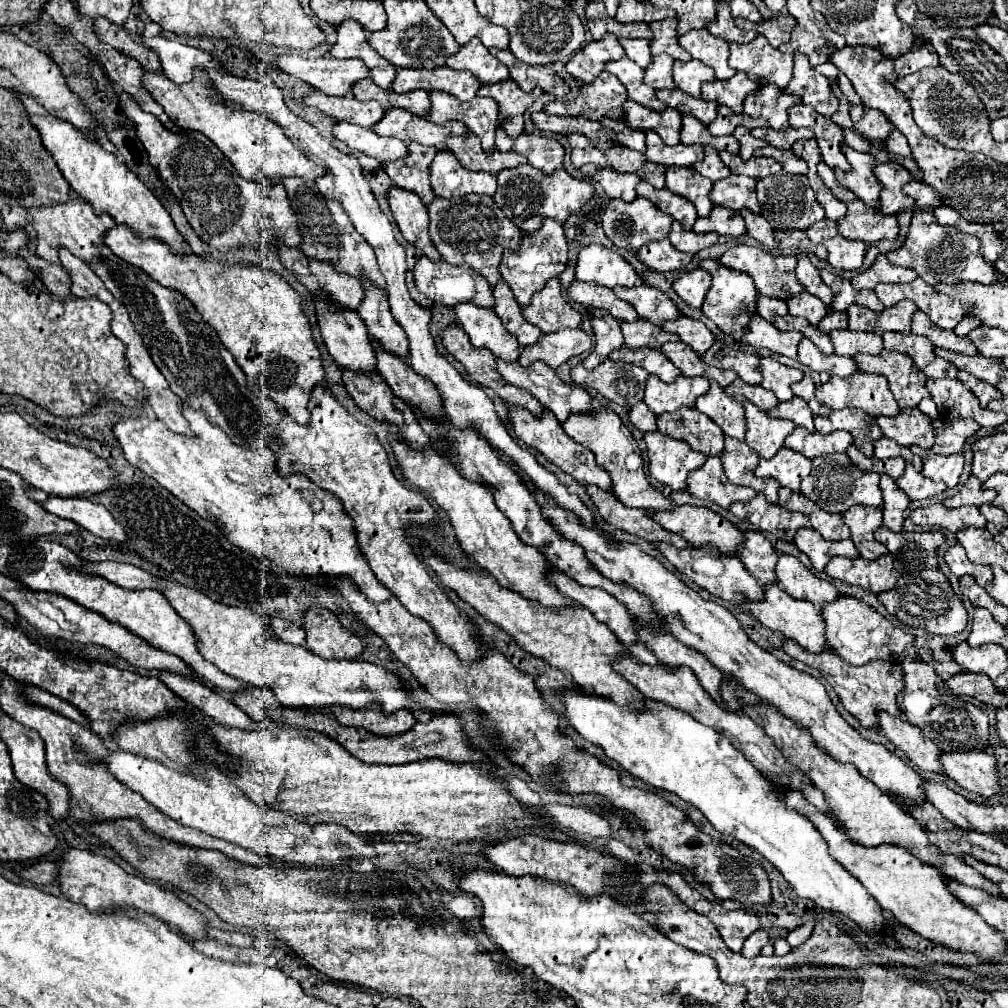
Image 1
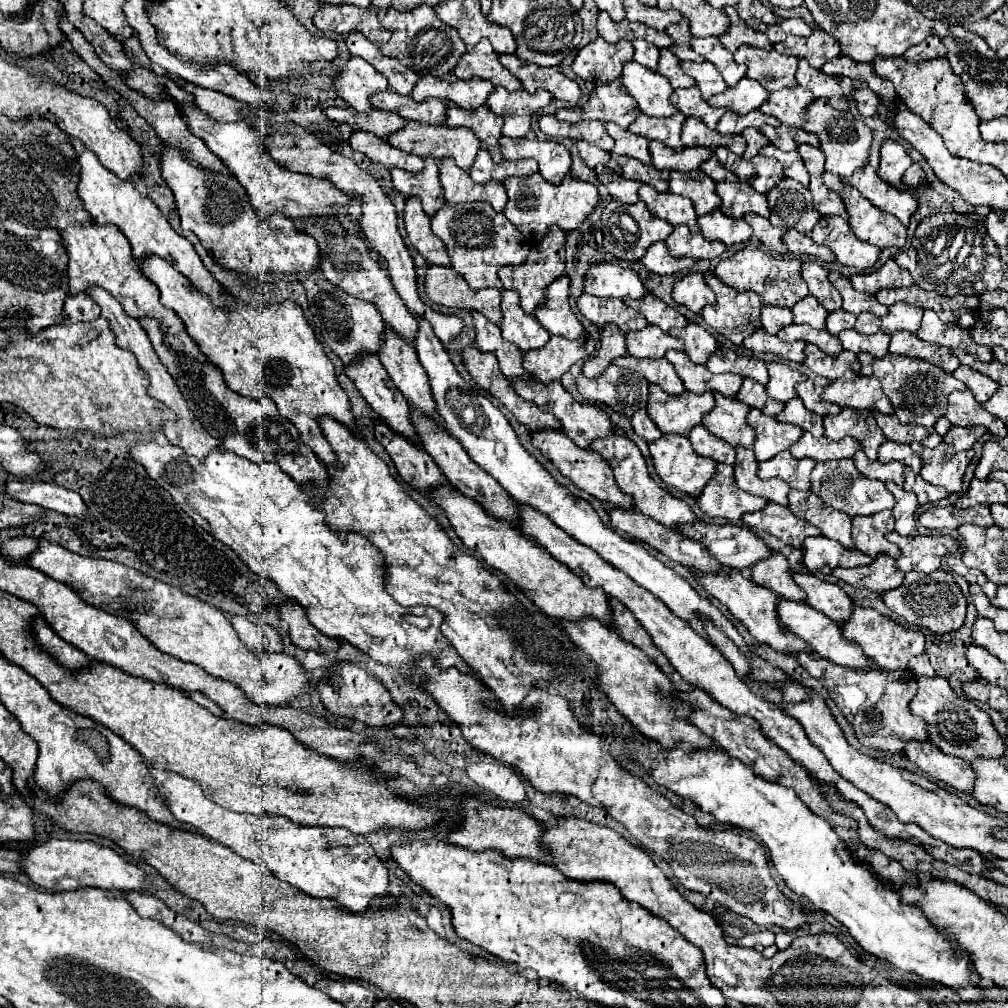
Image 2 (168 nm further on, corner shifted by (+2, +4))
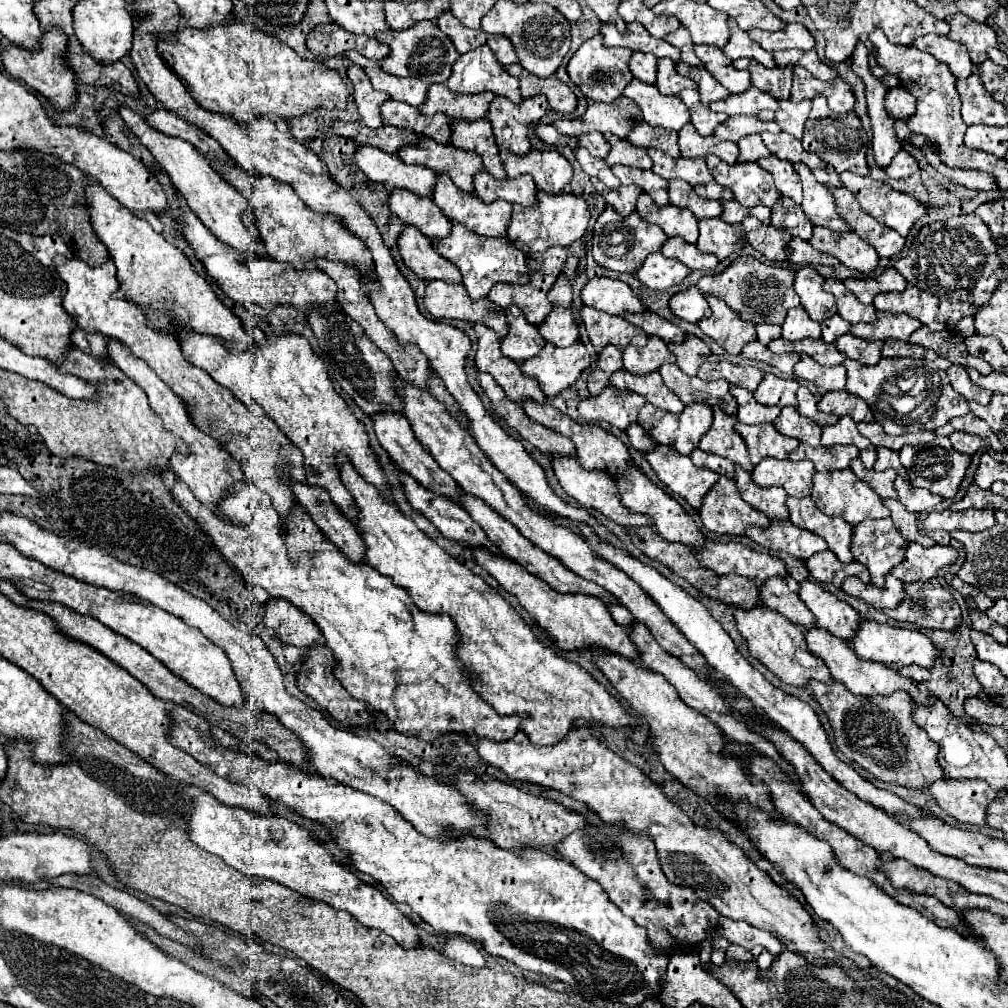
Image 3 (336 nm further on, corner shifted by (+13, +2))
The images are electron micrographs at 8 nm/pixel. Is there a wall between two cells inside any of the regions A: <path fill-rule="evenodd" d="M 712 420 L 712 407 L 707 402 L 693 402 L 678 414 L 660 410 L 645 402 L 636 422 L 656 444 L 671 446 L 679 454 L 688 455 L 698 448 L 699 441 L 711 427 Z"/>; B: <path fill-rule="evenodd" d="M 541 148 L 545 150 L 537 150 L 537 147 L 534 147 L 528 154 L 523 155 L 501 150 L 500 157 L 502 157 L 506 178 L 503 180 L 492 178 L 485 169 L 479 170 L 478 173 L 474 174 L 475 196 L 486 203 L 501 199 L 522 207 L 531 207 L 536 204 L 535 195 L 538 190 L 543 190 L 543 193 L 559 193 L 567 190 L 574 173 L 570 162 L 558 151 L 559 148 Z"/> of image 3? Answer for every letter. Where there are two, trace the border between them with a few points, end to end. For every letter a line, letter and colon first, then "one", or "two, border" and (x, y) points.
A: one
B: two, border (506, 177), (516, 177), (526, 173), (532, 178), (538, 189)

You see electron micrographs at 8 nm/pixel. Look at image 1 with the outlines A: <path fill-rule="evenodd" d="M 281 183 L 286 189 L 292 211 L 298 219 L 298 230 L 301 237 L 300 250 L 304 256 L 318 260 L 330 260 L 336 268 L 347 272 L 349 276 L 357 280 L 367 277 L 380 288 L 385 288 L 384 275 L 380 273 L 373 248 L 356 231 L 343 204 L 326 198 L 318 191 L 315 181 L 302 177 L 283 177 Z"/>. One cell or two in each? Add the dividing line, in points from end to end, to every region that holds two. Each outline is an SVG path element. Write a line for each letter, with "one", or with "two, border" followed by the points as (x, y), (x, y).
A: one

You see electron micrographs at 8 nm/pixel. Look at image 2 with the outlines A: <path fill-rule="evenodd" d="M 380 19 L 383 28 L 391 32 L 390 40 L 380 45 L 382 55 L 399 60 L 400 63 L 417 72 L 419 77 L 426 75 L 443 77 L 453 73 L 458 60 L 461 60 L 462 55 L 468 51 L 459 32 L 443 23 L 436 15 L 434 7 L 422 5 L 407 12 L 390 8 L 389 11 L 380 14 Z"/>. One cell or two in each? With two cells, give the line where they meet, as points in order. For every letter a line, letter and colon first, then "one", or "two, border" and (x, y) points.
A: one

